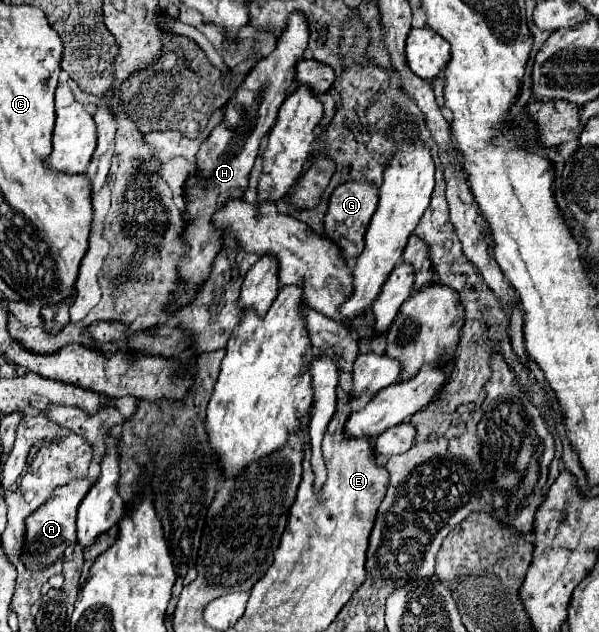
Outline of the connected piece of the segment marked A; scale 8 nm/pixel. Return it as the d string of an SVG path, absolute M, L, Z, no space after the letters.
M83 478L83 480L73 480L65 486L55 488L55 492L51 494L51 498L35 512L27 518L27 542L25 542L25 550L23 550L23 562L31 568L31 570L39 570L45 568L49 562L55 562L63 556L65 548L69 544L77 542L75 536L75 520L77 520L77 508L81 504L81 500L85 498L85 494L89 492L93 480Z

